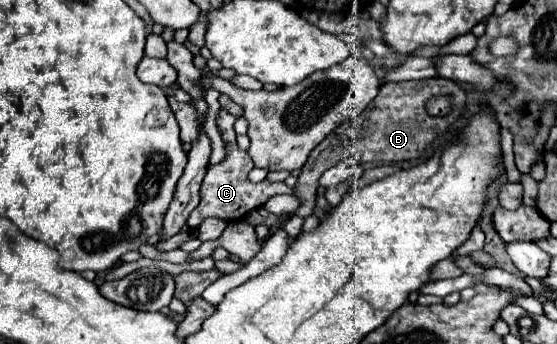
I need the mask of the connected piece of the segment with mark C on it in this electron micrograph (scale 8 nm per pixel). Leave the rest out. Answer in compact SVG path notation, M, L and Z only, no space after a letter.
M225 108L219 110L219 132L223 136L223 142L227 146L227 156L221 164L217 164L215 168L207 168L207 174L203 178L203 186L201 186L201 202L199 206L191 212L187 224L189 228L197 228L201 224L203 218L207 216L217 216L221 220L241 220L243 216L247 216L251 210L263 206L271 196L275 194L289 194L291 188L287 184L251 184L247 174L253 170L253 160L249 158L247 152L241 152L237 148L235 142L235 124L237 116L229 114Z

